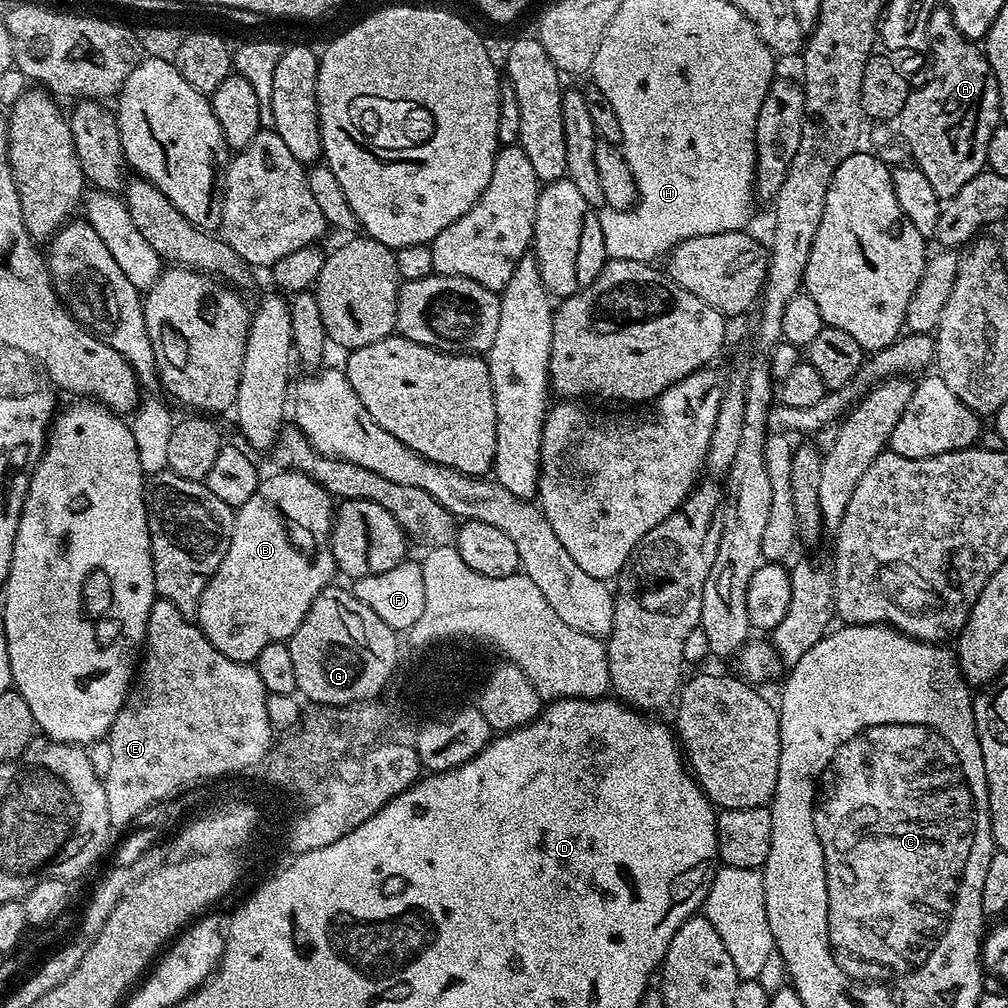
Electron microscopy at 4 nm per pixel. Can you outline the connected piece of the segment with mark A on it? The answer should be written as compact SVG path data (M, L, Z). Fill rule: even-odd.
M937 6L930 14L926 52L927 55L932 55L932 77L921 88L913 87L909 91L906 106L902 106L898 117L901 136L899 139L906 145L907 155L910 160L912 158L911 163L918 170L922 170L930 186L934 186L934 194L947 198L958 194L958 190L962 190L962 186L966 186L970 178L985 171L990 134L994 134L994 130L1002 124L1000 95L998 82L988 64L987 56L973 41L964 37L958 26L954 26L954 18L948 8Z

